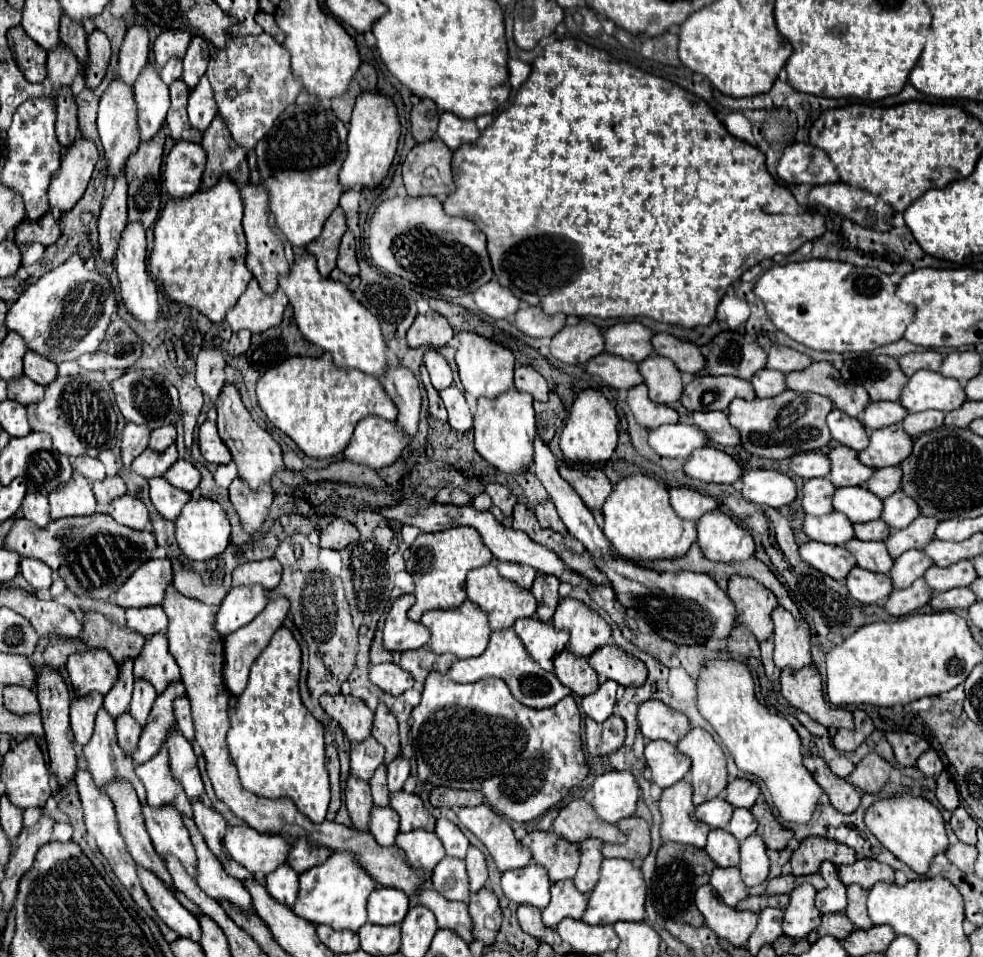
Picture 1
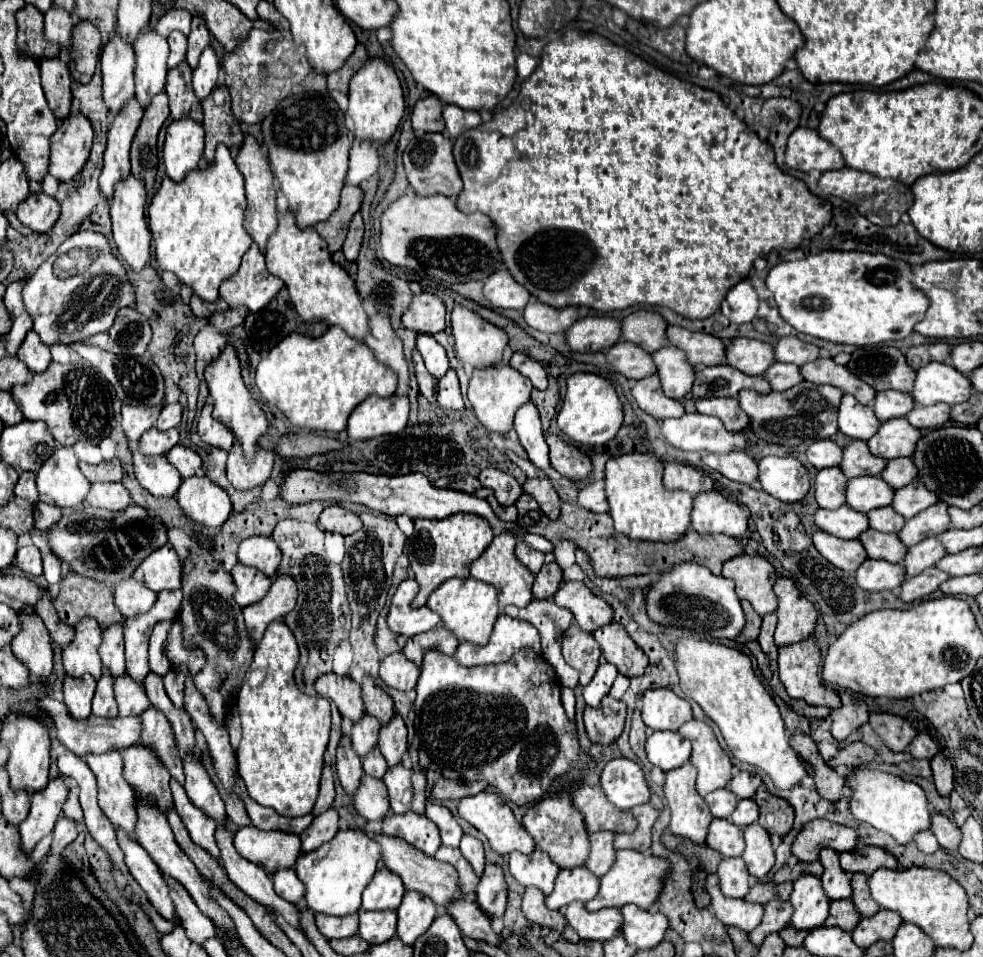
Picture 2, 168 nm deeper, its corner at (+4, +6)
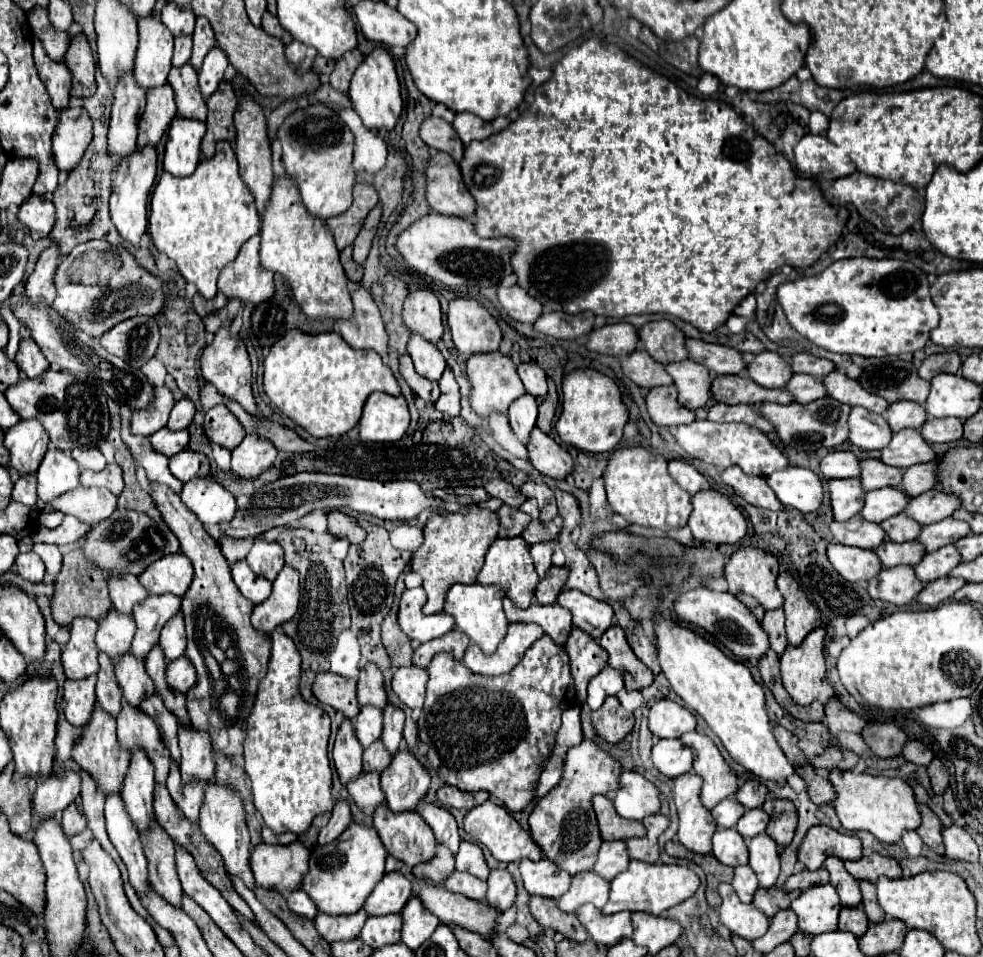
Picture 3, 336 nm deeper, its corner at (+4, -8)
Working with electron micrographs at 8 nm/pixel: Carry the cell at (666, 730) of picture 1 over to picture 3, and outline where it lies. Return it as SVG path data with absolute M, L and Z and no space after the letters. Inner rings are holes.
M658 700L650 706L650 714L648 714L648 720L650 720L650 732L658 738L680 738L684 732L690 732L696 728L696 718L694 714L690 714L684 706L672 702L672 700Z

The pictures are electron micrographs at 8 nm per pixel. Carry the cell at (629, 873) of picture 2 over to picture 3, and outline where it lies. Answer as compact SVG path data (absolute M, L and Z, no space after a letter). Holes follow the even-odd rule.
M632 860L628 870L618 874L610 882L610 900L602 908L604 914L614 914L622 910L630 912L648 912L648 914L664 914L664 910L680 904L684 898L690 898L700 886L700 878L686 866L680 864L646 864L640 860Z

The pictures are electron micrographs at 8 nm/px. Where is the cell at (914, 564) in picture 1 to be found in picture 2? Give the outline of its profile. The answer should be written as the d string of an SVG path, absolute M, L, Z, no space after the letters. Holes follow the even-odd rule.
M926 538L920 544L914 544L912 548L908 548L902 566L908 578L920 574L922 570L934 566L942 556L944 556L944 548L940 546L940 542L936 538Z

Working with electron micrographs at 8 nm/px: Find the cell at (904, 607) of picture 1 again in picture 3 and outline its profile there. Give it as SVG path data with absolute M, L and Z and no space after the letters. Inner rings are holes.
M944 576L944 578L938 578L930 584L926 584L926 588L918 594L918 600L926 606L938 606L942 604L944 600L952 598L956 590L960 590L964 586L964 580L962 578L952 578L952 576Z

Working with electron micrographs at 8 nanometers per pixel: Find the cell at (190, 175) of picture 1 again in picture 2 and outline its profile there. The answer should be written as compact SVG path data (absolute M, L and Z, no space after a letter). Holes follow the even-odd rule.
M176 120L166 128L164 142L164 164L166 174L174 182L184 180L184 176L198 168L200 156L204 152L204 130L194 120Z

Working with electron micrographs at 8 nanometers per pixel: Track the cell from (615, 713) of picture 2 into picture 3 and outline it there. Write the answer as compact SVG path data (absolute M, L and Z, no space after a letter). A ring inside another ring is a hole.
M608 696L602 708L592 712L592 724L600 738L616 744L634 728L634 714L624 710L616 696Z

